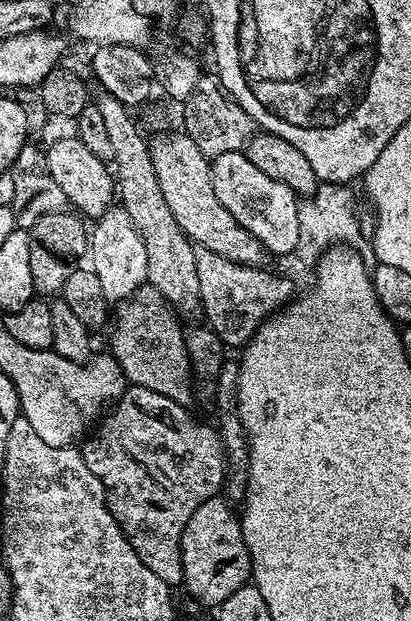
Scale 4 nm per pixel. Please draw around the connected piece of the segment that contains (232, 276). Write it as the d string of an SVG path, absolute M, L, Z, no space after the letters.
M195 246L197 280L201 284L202 313L207 313L206 325L217 332L224 347L242 348L250 342L259 325L266 318L292 301L291 282L259 266L234 262L225 256L217 256L204 246Z

